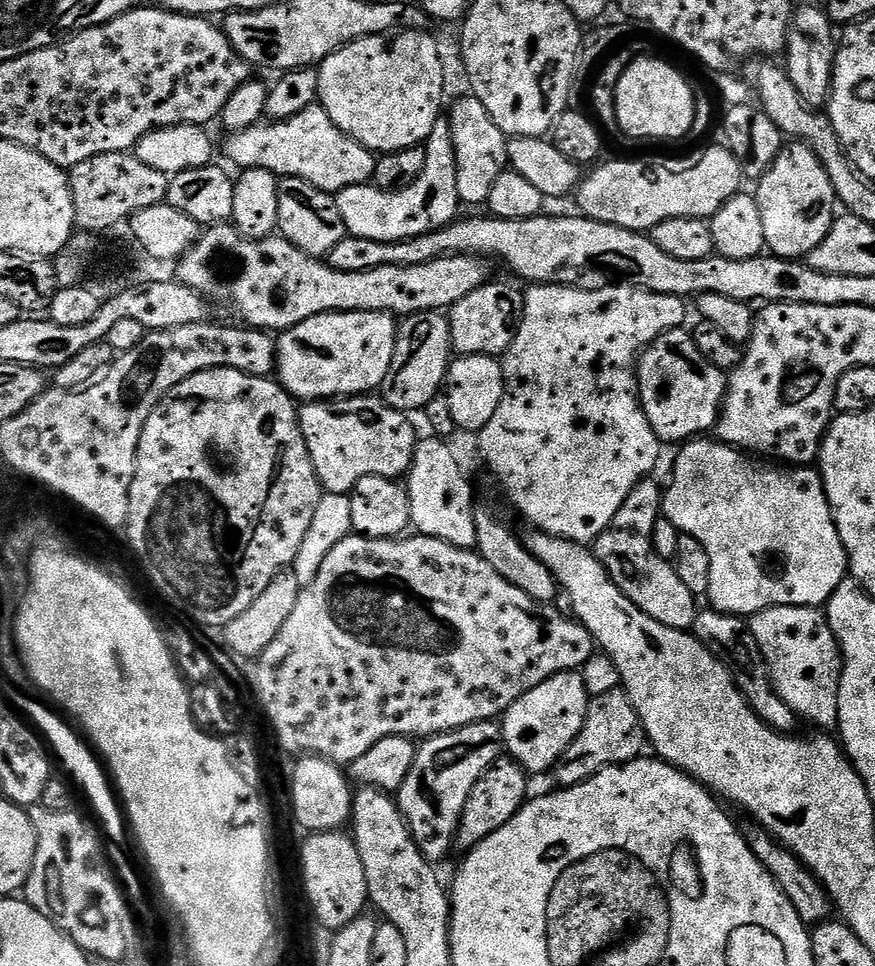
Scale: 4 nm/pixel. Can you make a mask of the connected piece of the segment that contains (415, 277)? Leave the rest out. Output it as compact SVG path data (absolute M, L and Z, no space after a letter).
M231 223L218 224L201 231L200 238L196 241L193 248L186 255L180 257L178 267L180 267L180 276L178 275L179 283L186 285L190 290L194 290L204 297L205 301L212 303L213 300L216 304L232 303L233 310L244 319L241 321L247 327L267 330L272 334L285 332L287 328L293 328L302 322L306 322L306 318L314 318L318 314L326 314L327 312L386 312L393 318L407 318L419 312L451 310L455 304L462 302L462 298L466 298L466 294L478 290L484 284L489 283L490 280L490 276L488 276L489 265L478 256L443 256L434 262L426 262L422 266L378 266L374 270L343 272L342 270L334 270L332 265L323 259L307 256L300 248L295 248L290 241L284 239L279 234L267 236L264 240L248 240Z

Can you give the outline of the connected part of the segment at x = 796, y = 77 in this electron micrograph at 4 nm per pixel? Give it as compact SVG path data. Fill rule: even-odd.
M797 7L792 13L792 24L788 27L788 46L786 49L786 67L790 82L794 82L794 90L798 90L798 98L806 102L813 110L820 110L832 97L832 71L836 65L838 36L832 33L833 21L828 19L823 8Z

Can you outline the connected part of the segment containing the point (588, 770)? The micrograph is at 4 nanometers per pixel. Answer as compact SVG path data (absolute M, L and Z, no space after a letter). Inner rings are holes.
M623 687L610 690L610 694L591 697L588 701L588 713L584 719L578 738L569 746L564 759L552 769L550 779L557 789L573 788L576 784L586 782L603 768L615 764L625 764L631 760L641 759L640 752L646 748L644 728L640 724L638 714L630 702Z

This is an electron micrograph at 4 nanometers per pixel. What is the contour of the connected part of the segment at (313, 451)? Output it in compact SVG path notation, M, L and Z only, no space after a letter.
M376 394L345 396L308 402L299 409L302 438L308 447L316 477L325 493L348 494L362 478L400 478L412 466L418 435L409 413L399 412Z

